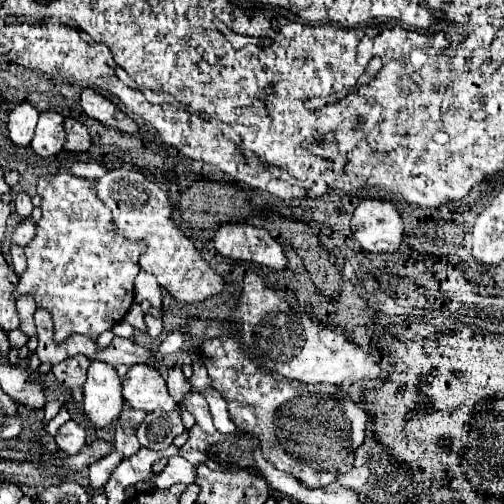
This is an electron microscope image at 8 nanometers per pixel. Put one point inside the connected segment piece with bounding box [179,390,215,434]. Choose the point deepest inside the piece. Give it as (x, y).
(195, 403)

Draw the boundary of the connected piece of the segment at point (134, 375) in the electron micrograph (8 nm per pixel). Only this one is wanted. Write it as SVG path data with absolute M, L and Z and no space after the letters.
M147 364L129 368L129 372L127 372L125 380L123 380L123 396L125 396L127 404L131 404L133 408L143 408L145 412L153 412L157 408L161 408L161 410L177 410L177 402L169 396L163 376L159 374L159 370L155 370L153 366L147 366Z

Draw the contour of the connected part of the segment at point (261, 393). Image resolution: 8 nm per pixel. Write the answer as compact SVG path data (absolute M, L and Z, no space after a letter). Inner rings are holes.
M233 336L205 338L201 344L201 360L209 370L213 388L225 398L229 416L233 416L237 428L257 436L263 456L277 470L291 472L307 488L323 488L353 468L355 450L363 444L369 422L369 412L363 402L367 390L341 390L331 384L281 380L267 368L255 364Z

